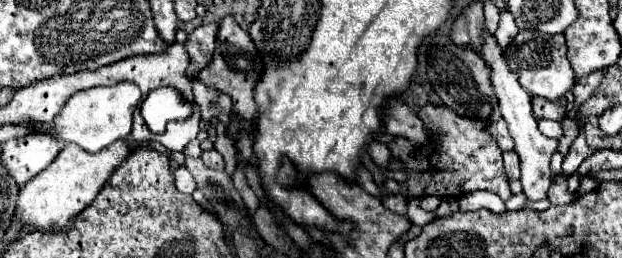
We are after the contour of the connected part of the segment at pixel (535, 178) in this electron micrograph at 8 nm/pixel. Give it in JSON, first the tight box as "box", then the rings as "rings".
{"box":[481,29,557,201],"rings":[[[483,29],[481,35],[483,35],[481,55],[483,55],[485,63],[491,69],[491,81],[493,81],[493,89],[497,93],[497,99],[499,99],[501,115],[509,125],[509,133],[515,139],[515,151],[519,153],[519,159],[521,159],[523,193],[527,195],[529,201],[541,201],[541,199],[547,197],[547,189],[551,185],[549,161],[551,161],[551,155],[557,151],[557,139],[547,139],[537,129],[537,121],[535,121],[535,117],[531,113],[531,95],[525,93],[525,89],[521,89],[521,83],[517,81],[517,73],[509,71],[509,65],[505,65],[505,57],[501,57],[503,49],[495,41],[495,37],[487,29]]]}

